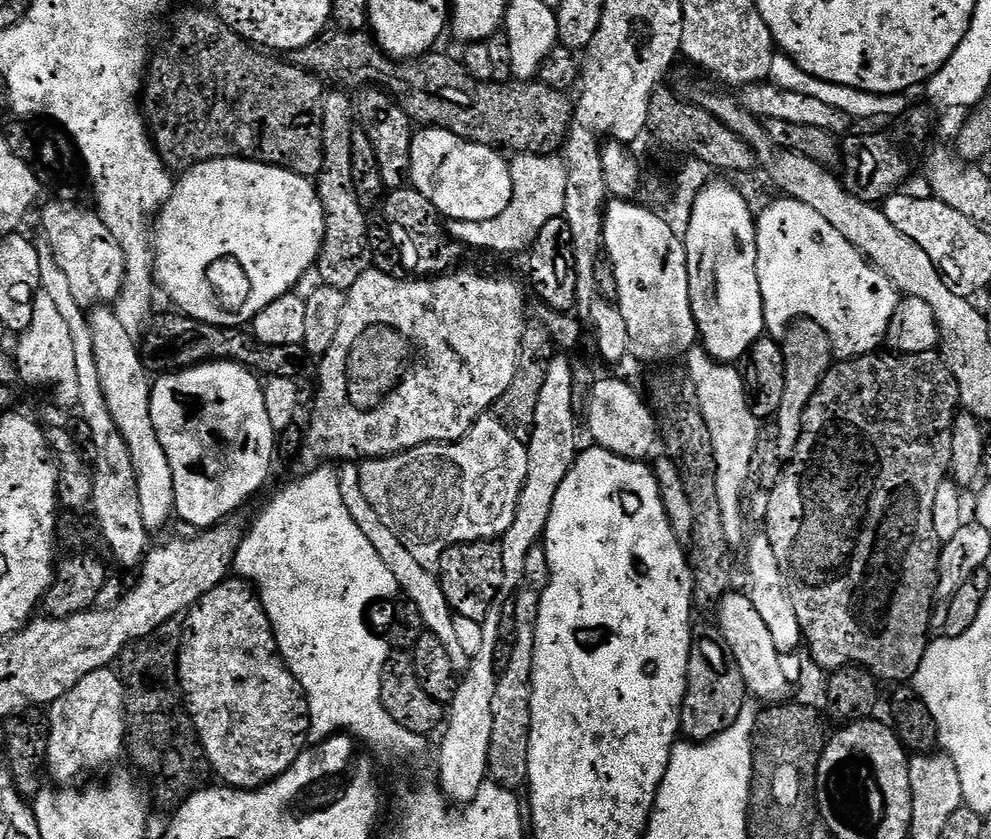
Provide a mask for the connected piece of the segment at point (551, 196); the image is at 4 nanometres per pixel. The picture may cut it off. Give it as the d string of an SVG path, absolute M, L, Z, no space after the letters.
M519 153L510 162L512 196L510 203L498 218L486 222L462 222L451 220L447 223L448 235L464 247L492 250L504 254L527 253L537 240L538 233L547 222L563 215L566 202L568 170L565 161L552 154Z

